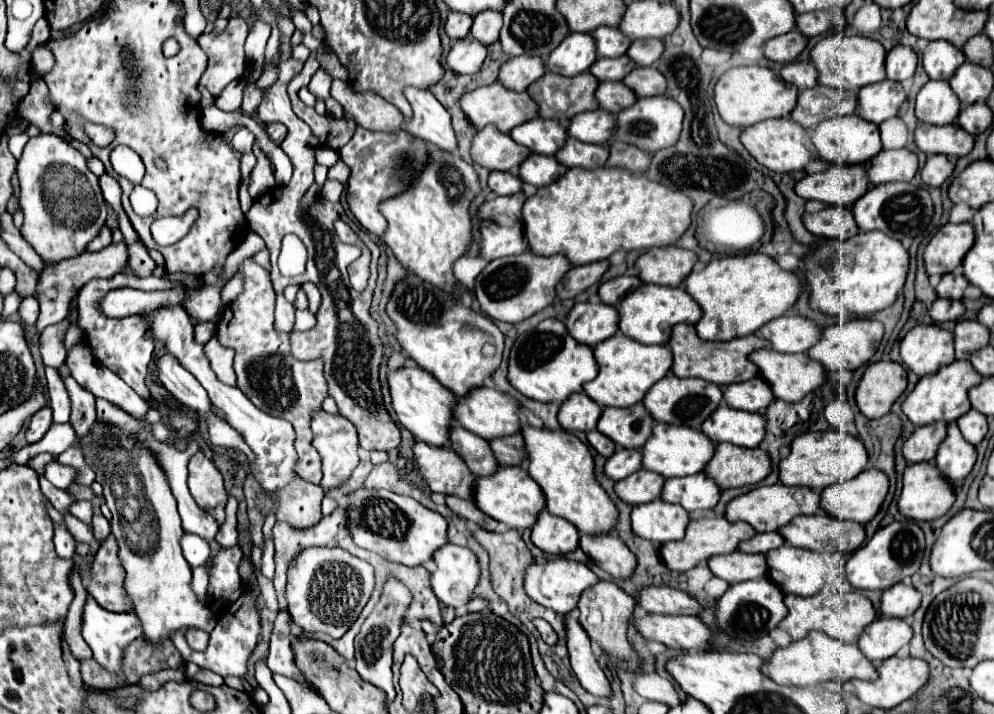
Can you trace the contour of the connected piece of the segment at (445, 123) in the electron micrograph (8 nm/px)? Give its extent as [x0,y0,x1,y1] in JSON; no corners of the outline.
[405,87,457,153]

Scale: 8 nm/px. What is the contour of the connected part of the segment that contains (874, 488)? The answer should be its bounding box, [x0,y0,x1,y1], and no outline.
[821,469,889,523]

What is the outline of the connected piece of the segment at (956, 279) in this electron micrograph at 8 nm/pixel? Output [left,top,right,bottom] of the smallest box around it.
[935,269,969,299]

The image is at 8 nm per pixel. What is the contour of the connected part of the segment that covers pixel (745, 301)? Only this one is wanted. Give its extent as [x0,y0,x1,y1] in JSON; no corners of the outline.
[685,253,801,341]

